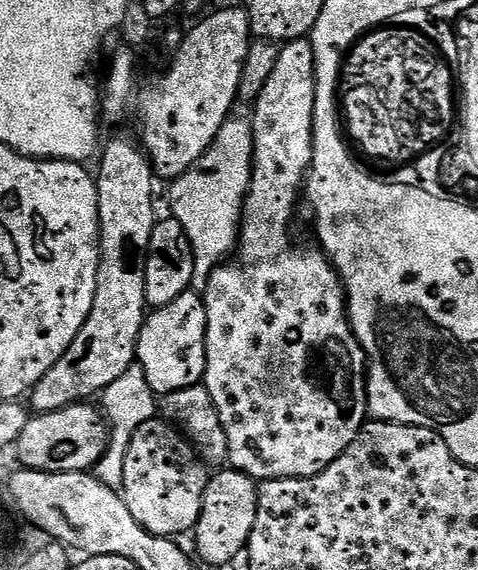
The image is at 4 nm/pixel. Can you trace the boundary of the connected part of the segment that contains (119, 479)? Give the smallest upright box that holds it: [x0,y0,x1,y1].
[94,363,158,492]

